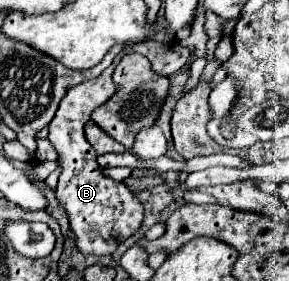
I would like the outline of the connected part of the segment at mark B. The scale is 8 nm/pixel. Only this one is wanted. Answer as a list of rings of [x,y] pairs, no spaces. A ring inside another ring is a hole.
[[[117,56],[101,76],[69,88],[55,112],[53,122],[49,124],[49,142],[55,146],[59,154],[57,162],[61,164],[55,196],[67,212],[71,232],[75,234],[75,248],[85,256],[111,256],[117,246],[133,236],[143,224],[141,200],[123,182],[115,182],[103,174],[103,168],[97,166],[97,152],[83,134],[83,126],[87,124],[91,112],[109,100],[115,92],[111,76],[119,60],[121,56]]]

